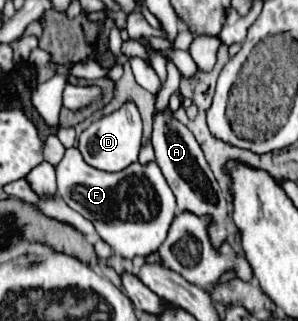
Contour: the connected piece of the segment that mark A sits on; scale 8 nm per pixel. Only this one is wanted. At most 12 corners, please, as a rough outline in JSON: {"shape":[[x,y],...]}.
{"shape":[[154,116],[156,164],[178,212],[210,218],[212,248],[228,242],[230,204],[192,132]]}

